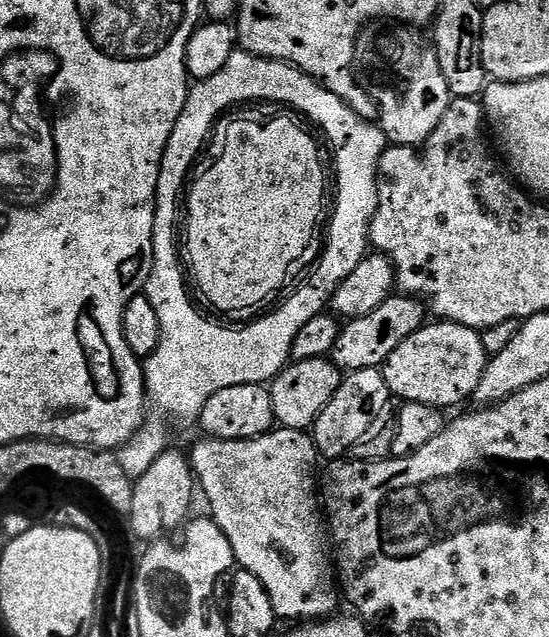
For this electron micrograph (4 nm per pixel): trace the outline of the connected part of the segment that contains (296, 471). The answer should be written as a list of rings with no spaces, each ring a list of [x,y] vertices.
[[[272,429],[270,434],[249,440],[221,440],[204,437],[189,450],[201,494],[211,505],[210,517],[225,532],[235,553],[236,563],[248,570],[269,592],[276,619],[322,620],[330,618],[341,603],[337,593],[337,570],[329,553],[329,534],[321,513],[321,494],[317,489],[314,437],[301,430]]]

